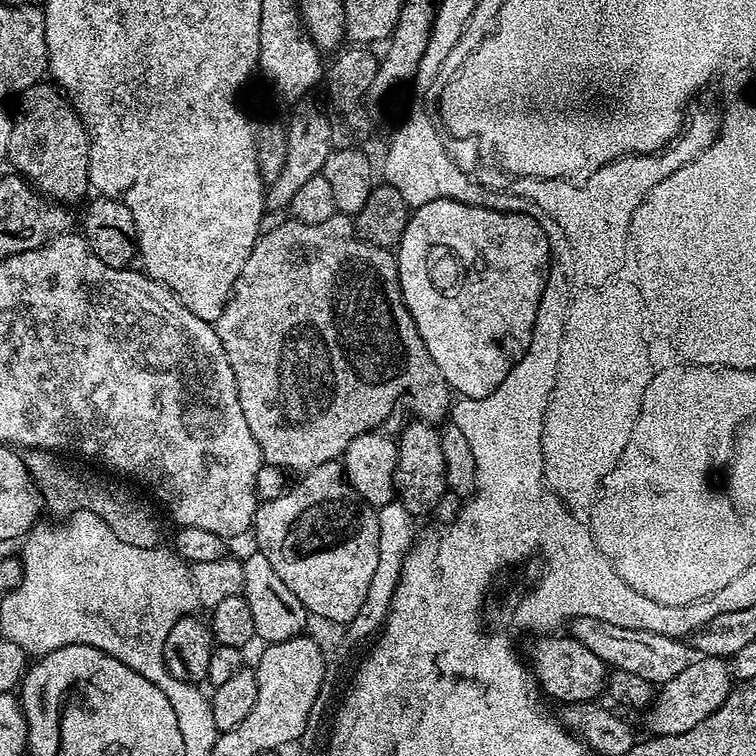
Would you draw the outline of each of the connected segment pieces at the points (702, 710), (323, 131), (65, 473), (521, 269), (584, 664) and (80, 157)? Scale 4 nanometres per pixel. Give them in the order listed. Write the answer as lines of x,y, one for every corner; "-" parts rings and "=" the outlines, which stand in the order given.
700,656
693,659
682,670
682,674
670,678
655,693
654,699
643,713
644,720
648,723
649,733
652,736
669,736
682,734
686,730
694,730
698,722
705,720
726,698
732,693
734,677
727,659
719,656
=
301,98
295,101
292,121
286,124
288,141
286,142
286,160
281,174
273,184
266,188
266,208
269,213
280,212
289,207
296,191
310,178
321,175
334,147
332,142
332,124
323,107
316,108
312,98
=
29,448
23,457
26,470
30,470
44,500
44,508
56,515
53,517
63,518
75,512
98,514
98,518
102,518
102,522
114,530
114,538
126,542
126,546
154,548
161,543
160,520
152,513
153,505
143,504
126,485
119,484
124,482
119,479
107,480
84,468
71,468
60,461
63,459
57,453
43,448
=
438,198
434,202
426,202
426,206
415,209
409,215
406,230
402,234
400,243
394,249
394,259
400,279
400,293
406,302
406,310
410,310
414,318
414,326
418,326
418,334
422,334
422,342
426,342
426,350
430,350
430,358
434,358
434,366
438,366
449,389
461,397
473,400
482,398
493,392
498,386
502,386
502,378
510,374
510,370
519,362
522,354
526,354
530,346
530,338
538,314
538,302
550,284
548,267
554,264
552,247
542,226
538,226
535,216
527,216
521,212
486,210
482,206
466,206
450,198
=
552,634
547,638
540,638
532,648
530,668
534,673
540,691
545,697
560,700
561,705
586,704
597,699
599,692
606,688
606,666
594,654
594,650
586,650
582,642
573,640
571,635
=
41,82
34,86
30,86
27,90
20,93
18,103
20,103
20,105
18,105
17,108
15,105
14,115
12,116
12,129
10,130
10,146
8,147
7,163
9,165
13,164
13,166
16,167
13,169
15,169
19,175
23,176
25,180
29,181
32,187
35,188
40,195
46,196
48,199
62,204
69,206
75,205
75,200
82,199
87,192
90,192
90,185
88,182
88,135
84,129
84,123
80,121
80,118
77,116
76,110
72,107
71,103
66,102
64,93
52,82

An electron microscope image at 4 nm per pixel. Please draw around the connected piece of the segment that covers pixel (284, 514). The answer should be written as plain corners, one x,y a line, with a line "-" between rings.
331,460
303,473
296,485
289,487
281,496
263,501
256,509
254,533
259,551
270,558
270,566
278,570
278,578
298,594
298,602
313,617
333,620
347,626
362,607
366,592
378,565
379,522
377,513
365,504
356,491
348,485
344,466
340,460

